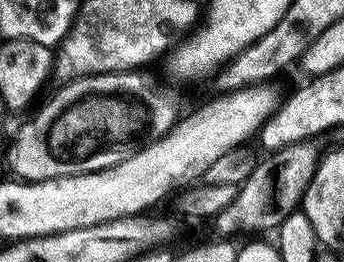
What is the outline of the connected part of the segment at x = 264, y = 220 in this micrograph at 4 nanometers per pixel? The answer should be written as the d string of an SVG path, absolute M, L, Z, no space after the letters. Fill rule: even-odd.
M299 141L278 150L273 150L266 159L258 161L249 177L237 188L236 198L214 218L214 225L221 238L231 238L231 233L252 233L248 235L268 235L280 228L280 224L287 219L293 211L301 208L304 191L313 178L314 171L319 165L320 151L314 148L315 142Z

